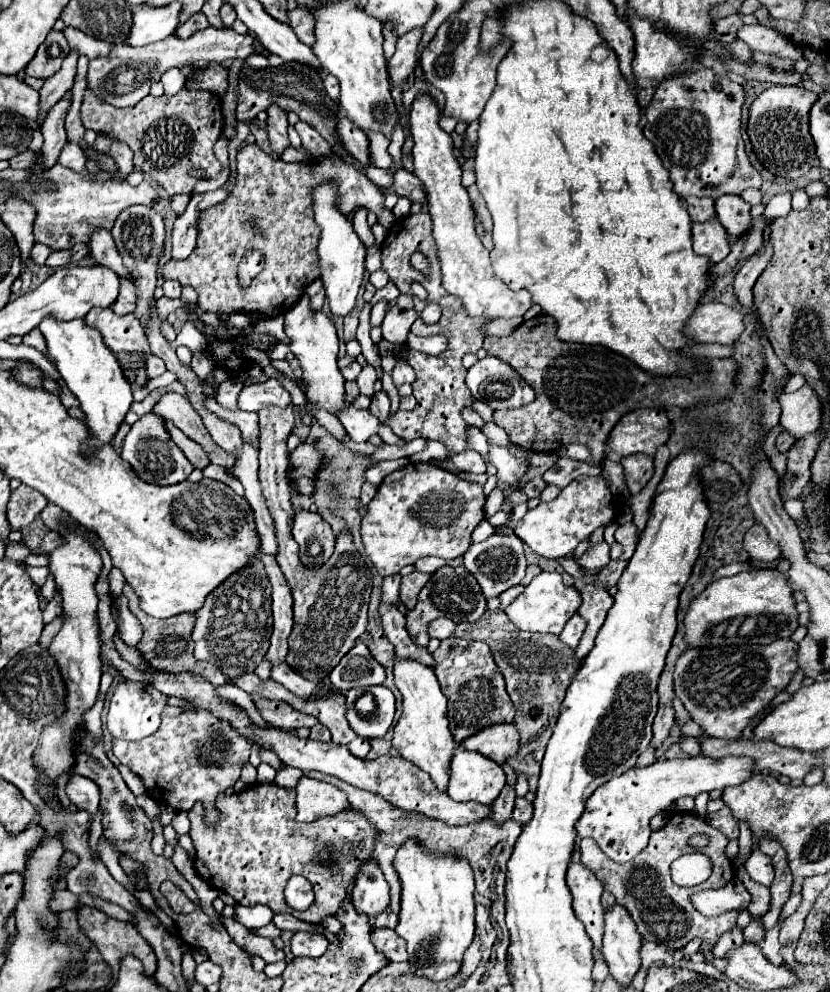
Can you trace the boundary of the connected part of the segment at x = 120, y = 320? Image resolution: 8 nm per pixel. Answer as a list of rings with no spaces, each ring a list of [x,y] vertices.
[[[91,310],[85,316],[85,324],[99,330],[105,346],[117,352],[151,353],[149,343],[140,322],[134,314],[115,316],[113,310]]]

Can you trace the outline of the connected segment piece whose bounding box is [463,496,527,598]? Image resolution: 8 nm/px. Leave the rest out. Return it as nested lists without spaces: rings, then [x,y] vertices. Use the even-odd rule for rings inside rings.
[[[505,496],[505,500],[503,500],[503,504],[501,504],[501,510],[509,516],[507,522],[505,522],[503,526],[497,526],[497,528],[495,528],[495,534],[489,536],[487,540],[483,540],[483,542],[479,542],[479,544],[473,544],[473,546],[467,550],[467,554],[463,556],[465,568],[477,578],[479,586],[483,588],[485,598],[499,596],[499,594],[505,592],[507,588],[517,586],[517,584],[523,580],[525,568],[527,568],[527,560],[525,560],[525,552],[523,552],[523,542],[521,542],[517,536],[505,536],[505,534],[503,534],[503,530],[509,526],[511,516],[513,516],[513,506],[511,506],[511,502],[507,500],[507,496]]]

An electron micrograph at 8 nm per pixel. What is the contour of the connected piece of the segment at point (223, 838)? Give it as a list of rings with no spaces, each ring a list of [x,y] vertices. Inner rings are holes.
[[[253,784],[237,794],[229,794],[229,796],[219,794],[215,800],[215,808],[219,812],[219,818],[215,824],[205,822],[203,802],[197,802],[189,812],[189,820],[193,814],[193,824],[191,824],[189,836],[193,838],[193,844],[197,850],[195,870],[207,884],[211,884],[213,888],[217,888],[221,892],[227,892],[229,896],[235,898],[237,904],[243,904],[243,906],[265,904],[273,912],[287,912],[287,904],[285,904],[285,896],[283,896],[285,882],[293,874],[301,874],[311,880],[315,900],[305,912],[299,912],[297,918],[303,922],[309,922],[309,924],[319,924],[319,920],[323,920],[325,916],[333,916],[337,912],[337,908],[341,906],[339,902],[347,896],[347,888],[353,886],[353,882],[355,882],[361,862],[373,854],[373,830],[369,830],[369,824],[365,822],[365,818],[361,818],[361,814],[357,814],[355,810],[345,810],[337,816],[321,818],[313,824],[295,822],[295,814],[297,814],[295,812],[295,790],[291,790],[291,788],[281,788],[277,784]],[[323,848],[327,848],[331,852],[331,858],[333,858],[331,866],[317,864],[317,860],[315,860],[317,852]]]

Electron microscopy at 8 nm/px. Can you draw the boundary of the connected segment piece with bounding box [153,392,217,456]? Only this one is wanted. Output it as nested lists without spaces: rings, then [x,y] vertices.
[[[167,392],[153,408],[155,414],[159,414],[165,420],[171,420],[181,432],[185,432],[191,440],[195,440],[207,456],[217,452],[217,444],[211,440],[211,434],[207,432],[201,416],[193,410],[191,402],[183,394]]]

